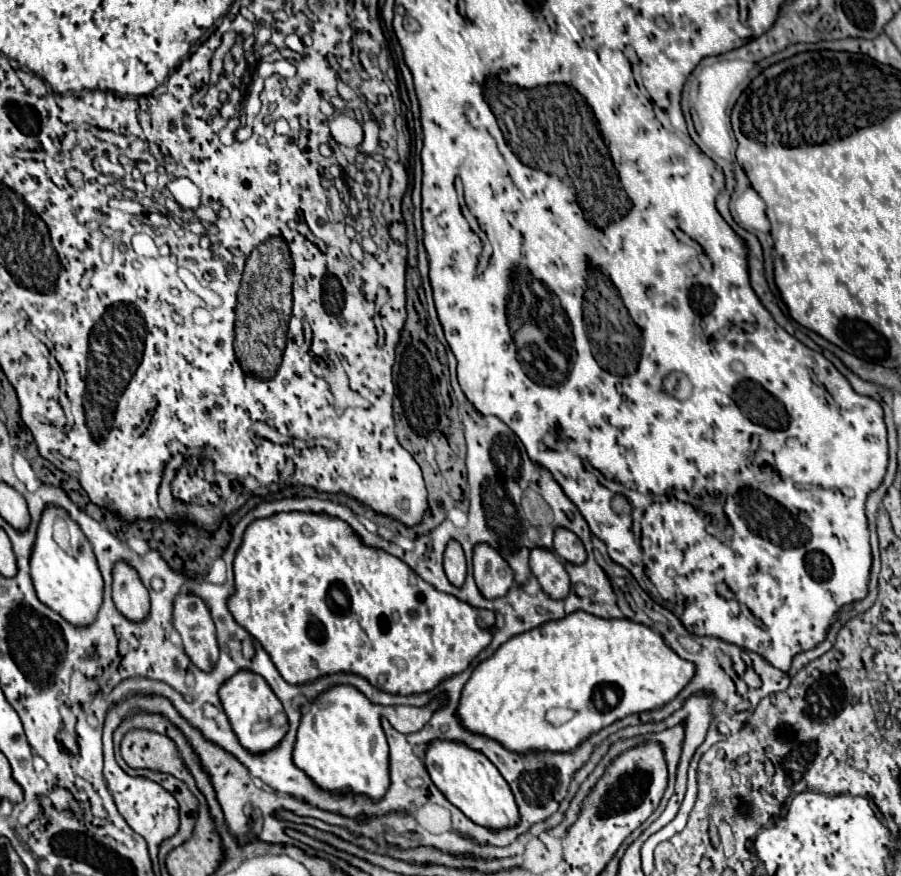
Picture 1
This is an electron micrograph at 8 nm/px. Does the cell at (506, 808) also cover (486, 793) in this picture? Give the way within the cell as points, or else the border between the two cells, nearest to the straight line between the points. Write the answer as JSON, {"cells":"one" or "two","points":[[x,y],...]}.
{"cells":"one","points":[[497,799]]}

